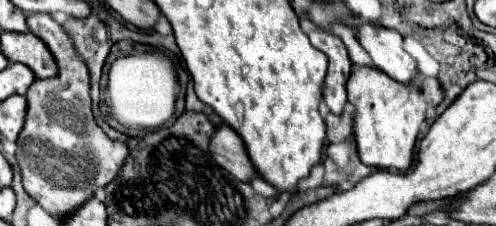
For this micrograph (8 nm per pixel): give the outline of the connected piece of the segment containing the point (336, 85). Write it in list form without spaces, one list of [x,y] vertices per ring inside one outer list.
[[[320,28],[310,30],[308,38],[310,38],[314,48],[318,48],[320,52],[324,52],[328,56],[328,74],[326,74],[326,82],[324,82],[324,102],[332,114],[340,116],[346,102],[348,102],[346,82],[348,82],[350,70],[352,70],[352,62],[348,58],[346,46],[342,44],[342,40],[338,36],[324,32]]]

